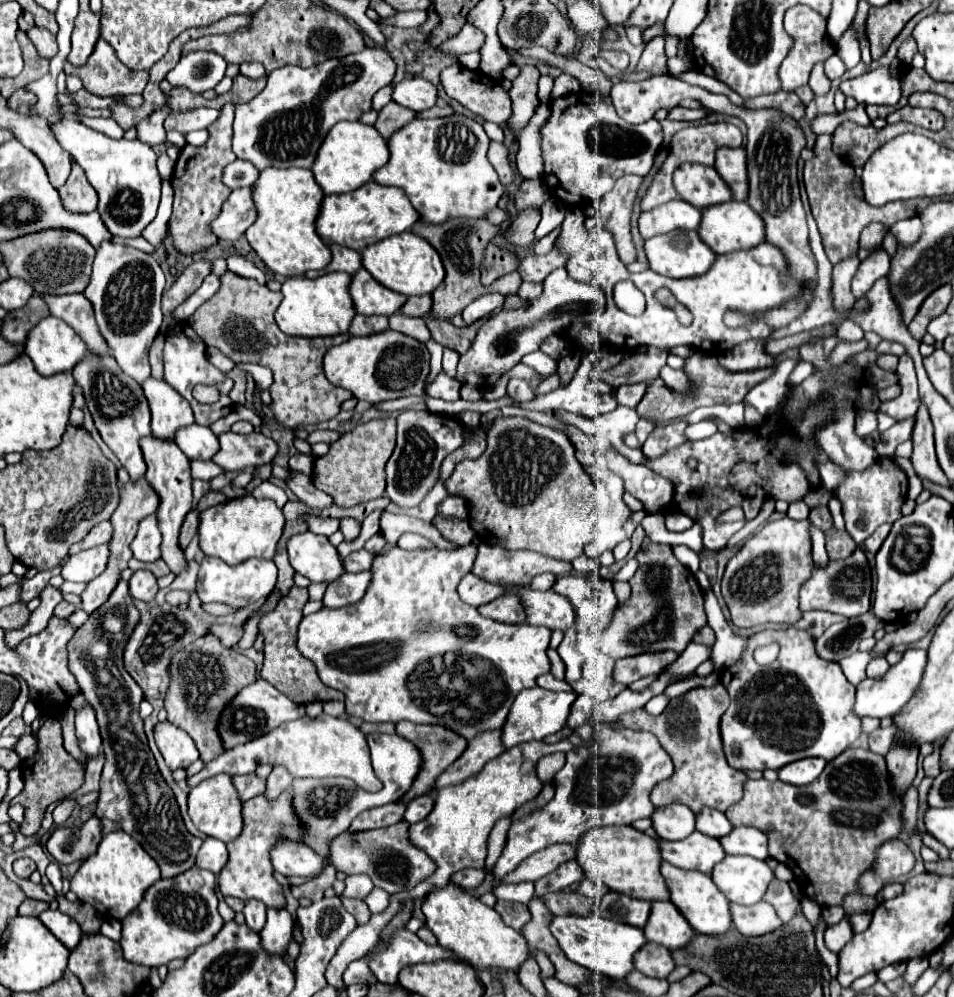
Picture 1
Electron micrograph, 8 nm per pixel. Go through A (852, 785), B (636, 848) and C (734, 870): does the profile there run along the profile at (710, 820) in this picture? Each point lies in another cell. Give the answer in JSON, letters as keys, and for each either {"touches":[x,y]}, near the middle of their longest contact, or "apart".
{"A":{"touches":[727,819]},"B":"apart","C":"apart"}

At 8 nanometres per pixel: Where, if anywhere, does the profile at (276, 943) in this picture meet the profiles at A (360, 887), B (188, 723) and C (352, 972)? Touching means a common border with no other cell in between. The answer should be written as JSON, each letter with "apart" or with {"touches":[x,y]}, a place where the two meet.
{"A":"apart","B":"apart","C":"apart"}

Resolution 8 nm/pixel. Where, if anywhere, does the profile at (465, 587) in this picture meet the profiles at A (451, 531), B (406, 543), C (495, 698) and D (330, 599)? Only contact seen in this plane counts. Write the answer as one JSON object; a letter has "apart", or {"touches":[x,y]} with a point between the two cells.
{"A":"apart","B":"apart","C":{"touches":[459,595]},"D":"apart"}

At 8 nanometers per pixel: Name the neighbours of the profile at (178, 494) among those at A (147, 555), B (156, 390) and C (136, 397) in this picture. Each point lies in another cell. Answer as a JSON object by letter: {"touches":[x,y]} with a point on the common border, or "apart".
{"A":{"touches":[161,534]},"B":{"touches":[161,438]},"C":{"touches":[142,453]}}

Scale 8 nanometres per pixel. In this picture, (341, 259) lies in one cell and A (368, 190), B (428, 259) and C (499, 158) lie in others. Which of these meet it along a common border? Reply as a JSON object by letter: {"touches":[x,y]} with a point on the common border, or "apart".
{"A":{"touches":[344,246]},"B":{"touches":[360,259]},"C":"apart"}

